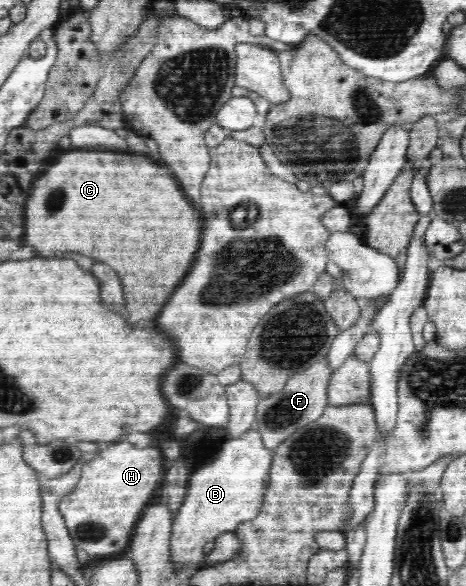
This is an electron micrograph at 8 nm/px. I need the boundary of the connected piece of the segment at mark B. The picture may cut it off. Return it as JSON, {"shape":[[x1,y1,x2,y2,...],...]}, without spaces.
{"shape":[[250,429,238,438,224,439,224,445,214,455,216,461,196,469,190,475,186,497,173,517,170,557,175,567,200,565,205,554,202,549,206,543,226,532,235,532,236,527,250,517,256,517,264,497,264,487,268,477,268,467,272,461,271,448,263,444,263,435,259,429]]}

